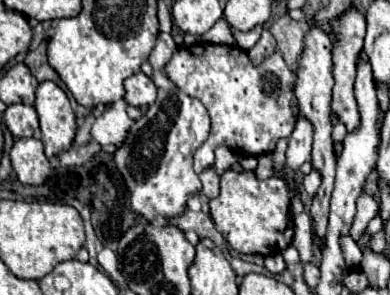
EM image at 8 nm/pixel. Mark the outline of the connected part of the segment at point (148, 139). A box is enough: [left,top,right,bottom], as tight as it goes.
[114,33,210,221]

